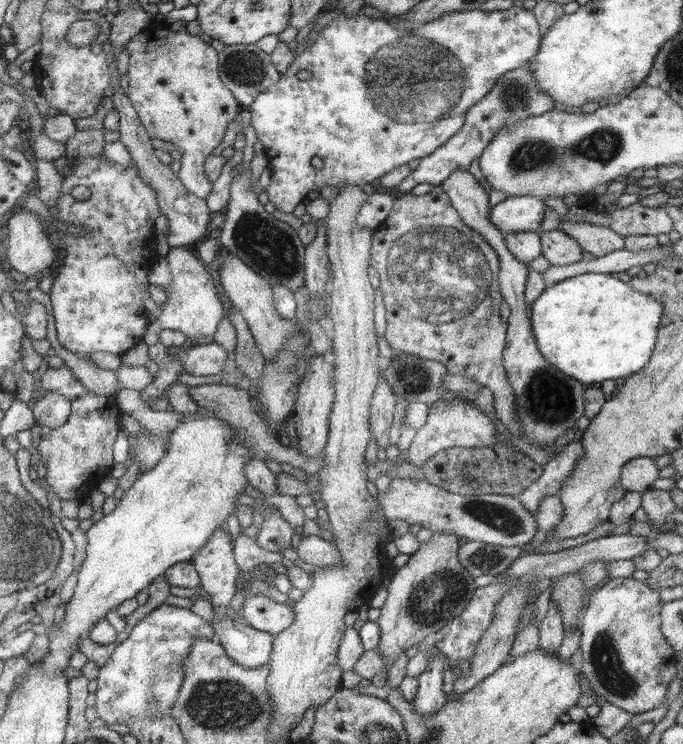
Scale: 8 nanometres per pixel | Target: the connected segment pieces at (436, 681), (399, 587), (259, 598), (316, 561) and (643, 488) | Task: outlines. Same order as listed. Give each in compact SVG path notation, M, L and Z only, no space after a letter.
M432 657L428 668L417 677L418 692L410 703L421 715L432 714L445 705L448 698L442 691L442 678L446 668L440 657Z
M434 533L431 540L422 542L408 562L396 568L394 576L389 578L387 599L376 621L381 634L377 649L385 658L388 670L408 648L432 640L435 633L466 610L478 587L472 573L460 564L459 548L458 536Z
M256 595L243 602L242 616L245 624L275 637L294 622L295 614L290 603L278 603L266 595Z
M318 536L302 537L296 552L299 558L312 566L343 565L339 550Z
M638 457L626 464L621 475L621 484L625 491L646 492L653 488L654 480L658 480L660 469L652 457Z

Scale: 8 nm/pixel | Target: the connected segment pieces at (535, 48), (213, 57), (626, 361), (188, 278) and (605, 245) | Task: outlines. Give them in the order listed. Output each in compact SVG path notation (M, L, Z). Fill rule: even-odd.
M512 7L508 10L498 12L486 12L481 8L476 10L460 10L443 14L431 22L410 26L407 28L394 28L383 18L367 17L364 12L357 14L343 14L339 11L339 16L323 26L317 40L299 56L294 56L290 68L281 74L281 79L266 89L254 99L254 102L247 108L251 116L252 128L256 131L257 138L264 145L264 154L267 158L271 170L271 181L267 188L269 201L275 204L275 207L286 214L293 212L294 208L300 202L307 199L307 194L311 190L319 190L321 186L332 185L338 188L344 185L363 185L374 182L376 178L380 179L395 168L406 164L414 165L419 159L431 155L432 151L438 150L451 139L467 120L467 112L474 107L480 99L483 99L491 88L499 83L502 75L507 72L515 71L530 64L531 60L539 53L542 47L543 35L540 34L540 24L531 10L524 7ZM299 70L308 70L312 74L310 80L300 80L296 73ZM319 156L323 160L323 167L320 170L312 167L312 158Z
M160 18L154 20L138 34L135 34L124 44L124 51L128 51L128 94L132 106L137 110L141 123L150 138L158 138L172 142L183 153L184 160L176 167L176 173L181 183L188 192L196 197L204 199L212 190L212 184L208 178L198 176L204 166L204 160L210 156L210 152L222 142L222 136L228 128L228 124L238 114L238 101L234 100L232 91L222 84L222 77L218 78L218 52L210 48L210 43L196 38L196 35L188 34L188 31L172 31Z
M589 273L546 288L530 312L540 354L559 372L588 386L643 370L655 350L664 306L612 275Z
M184 247L170 248L165 258L168 262L168 268L170 268L170 274L172 274L170 296L161 308L162 314L151 322L147 334L143 336L143 341L148 346L152 346L155 342L158 342L160 330L176 330L190 339L214 336L216 326L224 316L224 306L218 298L216 284L212 282L208 270L204 268L204 264L196 255Z
M561 222L558 228L576 240L583 251L594 255L594 257L607 256L616 250L625 249L624 237L609 226L603 227L585 222Z

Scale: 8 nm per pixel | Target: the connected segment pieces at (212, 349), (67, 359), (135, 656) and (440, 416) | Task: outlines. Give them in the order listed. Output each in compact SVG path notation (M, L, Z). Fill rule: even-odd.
M216 342L194 345L186 350L179 349L175 352L185 372L194 377L220 374L228 360L228 352Z
M48 315L46 338L51 342L51 348L63 360L65 366L68 367L74 377L84 385L86 390L98 396L113 396L116 392L122 390L122 386L118 383L115 371L109 371L100 368L94 362L90 362L84 357L66 350L57 339L56 319L54 315Z
M162 603L155 608L146 618L143 618L132 629L129 637L119 644L114 652L101 667L99 667L98 676L95 678L97 682L96 704L94 708L107 725L123 724L133 718L139 716L140 719L150 719L153 714L161 712L166 716L171 715L173 704L179 698L179 692L185 682L185 660L191 654L193 642L197 638L217 639L214 633L212 623L190 609L178 607Z
M461 398L455 400L440 400L429 406L429 413L426 424L420 427L415 434L412 444L409 446L408 461L412 466L423 466L431 456L438 455L440 451L446 451L447 448L464 447L464 448L480 448L487 447L498 443L494 438L496 433L494 423L489 417L484 415L482 410L473 405L470 398Z

